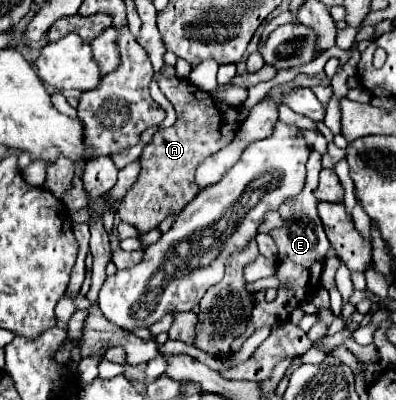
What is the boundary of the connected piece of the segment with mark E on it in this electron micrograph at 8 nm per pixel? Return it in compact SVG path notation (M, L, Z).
M311 150L311 156L307 160L307 178L305 178L305 186L303 190L285 200L281 206L279 206L279 216L283 220L283 226L277 228L277 230L271 230L271 238L275 240L277 244L277 250L279 250L279 258L277 258L277 264L279 264L279 272L277 272L277 278L287 286L287 288L281 288L275 302L255 302L253 310L251 310L251 318L249 318L249 324L245 326L245 332L237 336L237 340L233 340L231 344L231 350L233 352L239 352L243 340L247 336L253 334L253 330L261 328L261 326L277 326L279 322L287 322L289 320L289 314L293 312L293 308L299 306L299 302L307 296L307 294L313 294L321 280L321 270L323 270L323 262L325 262L325 254L327 254L327 248L331 246L327 236L325 236L325 230L323 230L323 224L321 224L321 218L317 214L317 198L315 198L315 188L317 188L317 178L319 178L319 172L321 172L321 154Z

